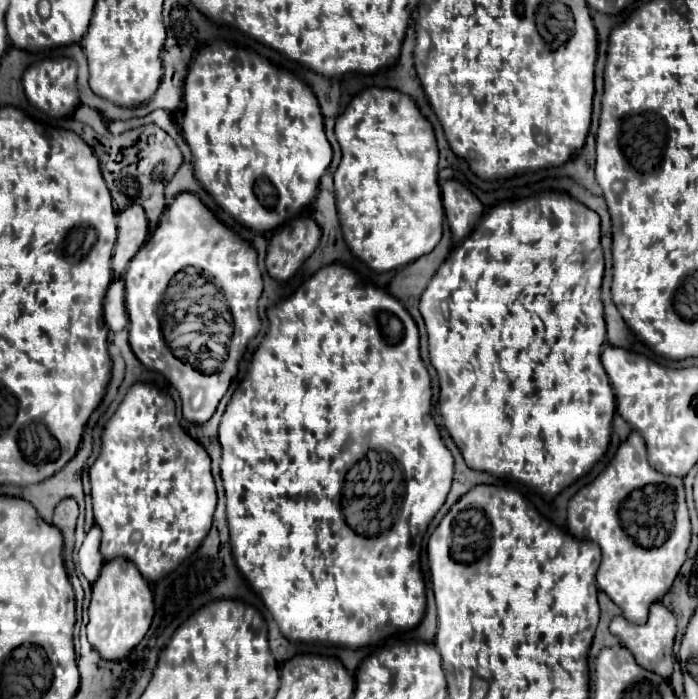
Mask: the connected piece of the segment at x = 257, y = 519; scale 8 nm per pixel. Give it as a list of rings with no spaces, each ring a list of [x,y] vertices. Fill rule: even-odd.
[[[329,264],[315,272],[311,278],[306,279],[298,290],[269,308],[269,332],[263,340],[263,344],[257,348],[251,368],[239,388],[233,392],[227,410],[223,414],[221,426],[219,426],[219,442],[223,448],[223,462],[221,462],[221,478],[225,484],[225,496],[227,496],[227,522],[229,522],[229,534],[233,544],[233,558],[237,560],[237,568],[243,572],[243,576],[249,580],[249,584],[255,588],[255,592],[263,598],[267,610],[273,614],[275,622],[279,624],[281,634],[291,642],[329,642],[339,644],[345,648],[363,648],[363,646],[377,646],[383,640],[387,640],[391,634],[399,630],[415,628],[423,614],[425,614],[425,584],[421,578],[419,564],[419,552],[421,542],[427,532],[429,522],[437,514],[437,510],[443,506],[445,496],[451,488],[453,478],[453,456],[445,448],[437,425],[430,415],[431,413],[431,378],[421,356],[419,356],[419,330],[411,314],[403,308],[403,304],[393,298],[391,294],[374,285],[364,285],[359,275],[351,272],[349,268],[341,264]],[[381,448],[385,452],[391,452],[395,460],[403,466],[405,476],[405,498],[401,512],[389,532],[383,532],[381,536],[373,540],[365,540],[363,536],[357,536],[345,520],[341,520],[341,508],[337,508],[337,500],[341,500],[341,484],[345,480],[345,472],[365,456],[367,450]]]

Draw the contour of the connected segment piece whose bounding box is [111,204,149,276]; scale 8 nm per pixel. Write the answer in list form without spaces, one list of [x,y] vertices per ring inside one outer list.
[[[133,204],[117,214],[117,244],[113,252],[113,272],[123,276],[129,260],[137,254],[149,234],[145,210],[139,204]]]

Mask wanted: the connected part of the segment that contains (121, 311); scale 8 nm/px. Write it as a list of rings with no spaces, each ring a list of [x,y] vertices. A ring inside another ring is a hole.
[[[115,280],[105,296],[105,324],[117,332],[129,324],[129,316],[125,310],[125,288],[123,280]]]

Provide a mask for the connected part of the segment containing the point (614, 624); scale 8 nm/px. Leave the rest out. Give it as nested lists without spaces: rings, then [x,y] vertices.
[[[661,602],[651,604],[649,620],[645,624],[641,624],[641,626],[639,624],[631,624],[623,616],[615,616],[611,620],[609,630],[635,656],[635,660],[637,660],[639,666],[643,666],[645,670],[651,670],[651,672],[659,674],[665,680],[673,674],[673,642],[675,642],[677,626],[675,626],[675,616]]]

